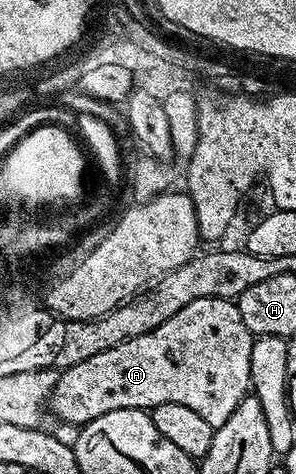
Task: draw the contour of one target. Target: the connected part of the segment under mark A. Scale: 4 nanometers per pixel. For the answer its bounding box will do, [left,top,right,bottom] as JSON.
[49,297,253,427]

